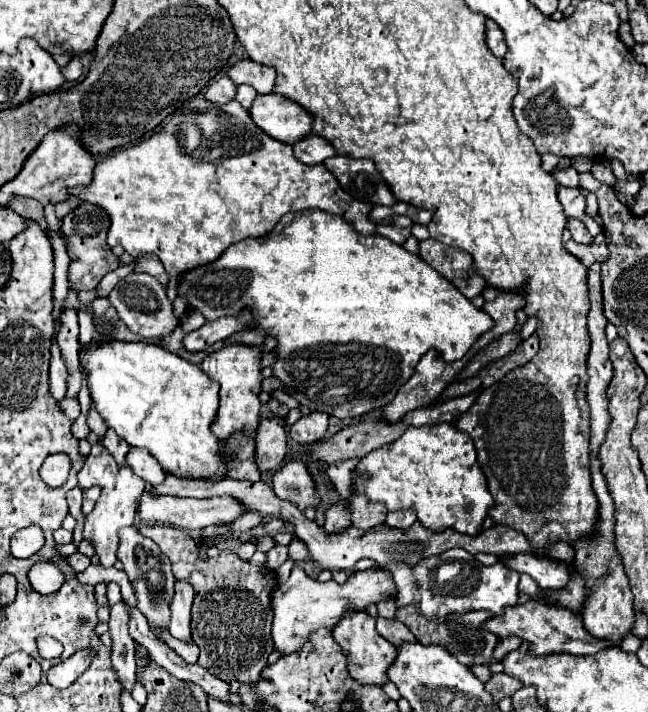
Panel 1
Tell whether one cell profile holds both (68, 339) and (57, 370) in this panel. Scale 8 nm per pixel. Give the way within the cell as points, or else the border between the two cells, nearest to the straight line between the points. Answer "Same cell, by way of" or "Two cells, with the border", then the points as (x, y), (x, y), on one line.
Two cells, with the border (56, 332), (57, 341), (62, 353), (62, 360), (65, 362), (67, 368), (67, 392), (65, 397)

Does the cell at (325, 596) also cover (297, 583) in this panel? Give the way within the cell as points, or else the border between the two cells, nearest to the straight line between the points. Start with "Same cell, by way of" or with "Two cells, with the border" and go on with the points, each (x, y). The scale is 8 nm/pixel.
Same cell, by way of (311, 589)

